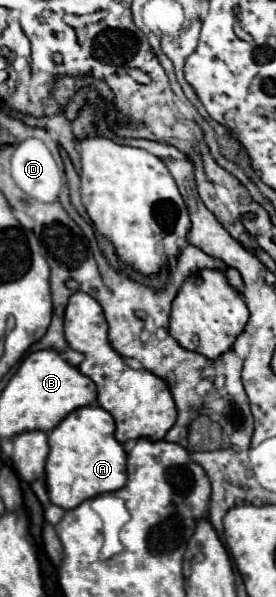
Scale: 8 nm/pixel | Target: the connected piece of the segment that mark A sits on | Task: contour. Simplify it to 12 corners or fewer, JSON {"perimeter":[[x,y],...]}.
{"perimeter":[[99,405],[49,433],[53,505],[125,485],[125,451]]}

